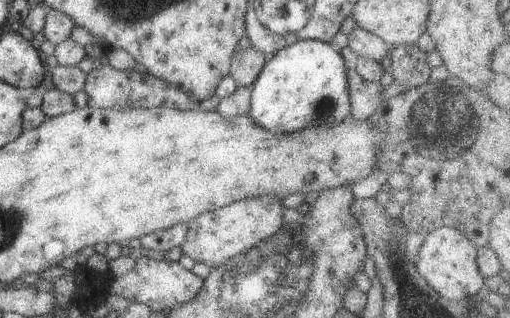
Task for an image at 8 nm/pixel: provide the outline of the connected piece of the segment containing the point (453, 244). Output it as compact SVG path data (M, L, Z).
M442 226L425 234L415 264L427 284L448 300L464 301L482 289L484 279L477 264L477 247L455 227Z

